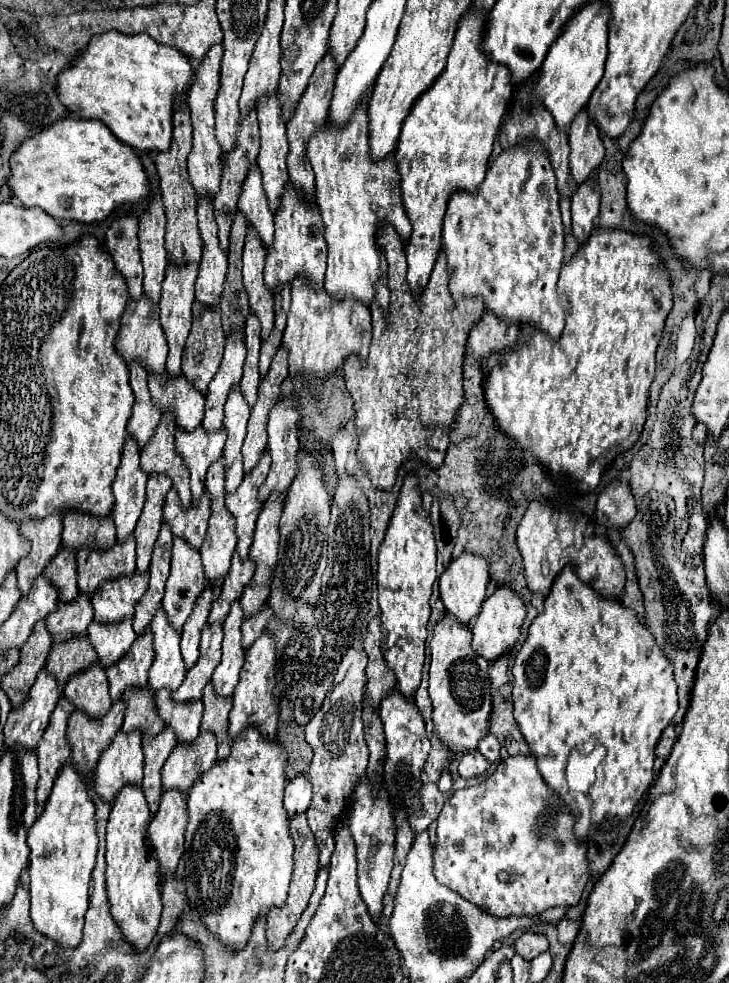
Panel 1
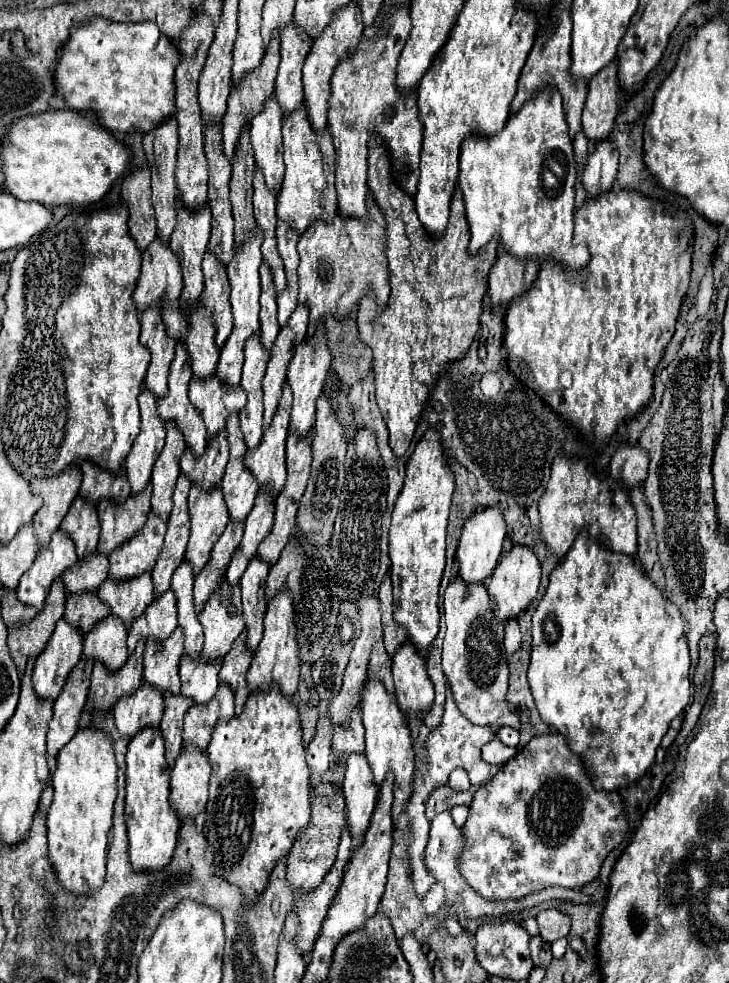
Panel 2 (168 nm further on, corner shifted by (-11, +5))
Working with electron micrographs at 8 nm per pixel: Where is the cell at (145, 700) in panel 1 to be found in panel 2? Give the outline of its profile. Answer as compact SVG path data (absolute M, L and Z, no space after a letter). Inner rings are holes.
M180 627L164 639L164 643L154 643L150 639L144 651L144 679L158 687L160 691L172 691L174 695L180 693L180 677L178 677L178 663L184 651L184 637Z

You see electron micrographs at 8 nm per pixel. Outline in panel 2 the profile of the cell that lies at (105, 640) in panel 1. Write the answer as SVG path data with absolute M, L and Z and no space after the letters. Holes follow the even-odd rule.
M140 575L140 579L128 579L128 583L112 583L112 579L108 579L104 587L100 587L100 599L110 605L110 613L130 627L154 599L152 575Z

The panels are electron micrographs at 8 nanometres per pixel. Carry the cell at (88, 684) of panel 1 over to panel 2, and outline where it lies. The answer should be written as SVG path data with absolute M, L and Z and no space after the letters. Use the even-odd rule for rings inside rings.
M106 615L92 627L92 631L84 639L84 657L100 659L110 671L120 669L128 659L126 649L126 633L128 629L116 615Z

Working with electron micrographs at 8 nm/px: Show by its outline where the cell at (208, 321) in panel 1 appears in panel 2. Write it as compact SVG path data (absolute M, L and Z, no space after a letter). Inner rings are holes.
M212 251L204 253L202 261L204 271L204 299L206 307L212 311L216 325L216 347L222 347L232 333L232 309L230 309L230 283L226 275L226 267L212 255Z

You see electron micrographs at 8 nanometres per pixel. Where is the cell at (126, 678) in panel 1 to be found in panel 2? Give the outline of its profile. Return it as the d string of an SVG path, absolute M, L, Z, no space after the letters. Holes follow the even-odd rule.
M168 589L166 595L160 595L160 599L154 599L148 607L146 613L132 623L128 631L128 651L132 653L136 643L144 637L150 639L154 637L156 641L166 639L174 629L176 629L176 595Z

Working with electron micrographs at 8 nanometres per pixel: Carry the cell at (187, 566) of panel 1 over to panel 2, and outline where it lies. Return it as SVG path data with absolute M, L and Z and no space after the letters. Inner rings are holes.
M194 485L190 489L188 507L192 529L186 559L194 565L194 573L198 575L200 569L208 563L212 547L228 523L228 507L224 507L220 485L214 489Z

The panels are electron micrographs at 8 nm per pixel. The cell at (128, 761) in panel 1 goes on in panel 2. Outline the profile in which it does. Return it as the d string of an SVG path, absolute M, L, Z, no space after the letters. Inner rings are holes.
M140 683L140 687L130 693L126 699L118 699L114 705L116 727L122 735L136 735L144 727L158 727L164 711L164 695L156 691L156 687L148 687L148 683Z

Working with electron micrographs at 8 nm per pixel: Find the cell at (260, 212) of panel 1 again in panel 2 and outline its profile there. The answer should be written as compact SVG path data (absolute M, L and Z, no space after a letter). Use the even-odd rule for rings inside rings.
M270 95L262 111L254 115L250 123L250 141L254 147L256 165L262 169L266 185L276 195L280 195L282 177L284 177L284 161L280 159L280 147L282 147L280 127L282 127L280 105L276 103L276 95Z

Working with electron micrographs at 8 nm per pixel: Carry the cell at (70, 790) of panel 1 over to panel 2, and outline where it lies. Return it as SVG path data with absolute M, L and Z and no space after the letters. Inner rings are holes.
M78 727L76 735L60 749L56 757L56 771L52 775L54 801L48 809L48 849L56 877L66 891L88 895L102 887L106 875L106 851L108 831L112 827L112 811L118 793L118 765L114 759L112 737L102 729Z

